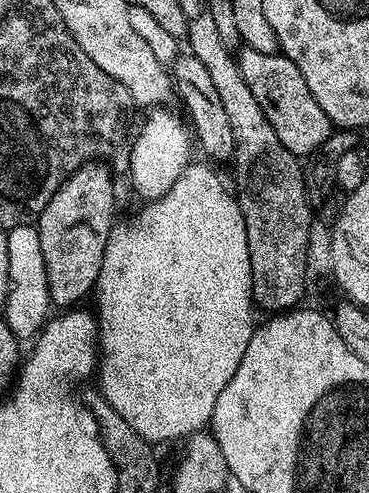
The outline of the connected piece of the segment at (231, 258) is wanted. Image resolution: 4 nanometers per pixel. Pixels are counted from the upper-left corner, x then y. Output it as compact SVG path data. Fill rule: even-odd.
M191 164L191 165L189 165L189 166L187 166L187 168L186 168L186 171L185 171L185 172L183 172L183 174L181 174L181 176L179 176L179 178L178 178L178 179L177 179L177 180L176 180L176 184L172 184L172 188L171 188L171 189L170 189L170 191L169 191L169 192L168 192L168 193L167 193L167 194L165 194L165 196L163 196L163 197L162 197L162 198L156 198L156 199L153 199L153 200L150 200L150 201L147 201L147 202L146 202L146 203L145 203L145 205L143 205L143 206L146 206L146 207L144 207L144 208L143 208L143 210L142 210L142 211L140 211L140 212L139 212L139 214L138 214L138 215L136 215L136 216L135 216L135 218L134 218L134 219L132 219L132 220L131 220L131 222L130 222L130 227L128 227L128 228L127 228L127 230L121 230L121 228L118 228L118 229L115 229L115 230L114 230L114 231L113 231L113 233L111 233L111 236L110 236L110 239L109 239L109 240L108 240L108 244L107 244L107 245L106 245L106 251L105 251L105 252L104 252L104 264L103 264L103 265L102 265L102 267L101 267L101 268L100 268L100 276L99 276L99 277L98 277L98 284L97 284L97 287L96 287L96 295L97 295L97 294L98 294L98 310L97 310L97 309L96 309L96 317L97 317L97 320L98 320L98 345L99 345L99 347L100 347L100 357L99 357L99 359L98 359L98 368L97 368L97 371L96 371L96 386L97 386L97 389L98 389L98 390L99 390L99 391L100 391L100 393L101 393L101 394L103 394L103 395L104 395L104 397L105 397L105 398L106 398L106 399L107 399L107 400L108 400L108 404L112 404L112 408L116 408L116 412L120 412L120 416L124 416L124 420L128 420L128 424L132 424L132 428L136 428L136 432L137 432L137 433L138 433L138 434L139 434L139 435L140 435L140 437L141 437L141 438L142 438L142 439L143 439L143 440L145 440L145 442L149 442L149 443L151 443L151 444L159 444L159 443L158 443L158 442L170 442L170 441L172 441L172 440L173 440L173 438L179 438L179 440L185 440L185 439L187 439L187 438L189 438L189 437L190 437L190 435L191 435L191 434L196 434L196 433L199 433L199 431L201 431L201 430L202 430L202 429L203 429L203 427L205 427L205 426L206 426L206 425L207 425L207 423L209 423L209 421L210 421L210 417L211 417L211 416L212 416L212 412L213 412L213 411L214 411L214 409L215 409L215 408L216 408L216 400L217 400L217 399L218 399L218 397L219 397L219 396L220 396L220 392L224 392L224 384L228 384L228 380L232 380L232 376L233 376L233 375L234 375L234 373L235 373L235 372L236 372L236 368L240 368L240 360L244 360L244 352L245 352L245 351L246 351L246 349L247 349L247 348L248 348L248 340L252 340L252 336L253 336L253 335L254 335L254 332L255 332L255 329L256 329L256 321L255 321L255 322L254 322L254 314L255 314L255 315L256 315L256 307L255 307L255 304L254 304L254 293L252 293L252 291L251 291L251 290L250 290L250 289L251 289L251 288L252 288L252 264L251 264L251 263L250 263L250 261L248 261L248 236L247 236L247 235L246 235L246 229L245 229L245 228L244 228L244 216L243 216L243 215L242 215L242 210L241 210L241 209L240 209L240 207L239 207L239 206L238 206L238 200L237 200L237 197L235 197L235 195L234 195L234 194L233 194L233 193L231 193L231 191L230 191L230 194L229 194L229 192L228 192L228 191L226 191L226 186L225 186L225 184L224 184L224 183L222 183L222 182L221 182L221 180L220 180L220 179L218 179L218 174L217 174L217 172L216 172L216 171L214 171L214 170L209 170L209 168L208 168L208 167L206 167L206 166L197 166L197 164Z

